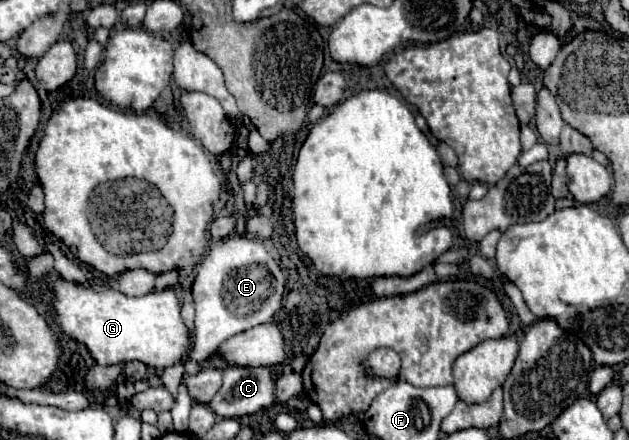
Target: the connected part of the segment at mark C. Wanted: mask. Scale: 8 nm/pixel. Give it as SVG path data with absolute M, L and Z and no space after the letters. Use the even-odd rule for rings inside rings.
M229 365L223 371L223 387L209 401L219 417L243 417L275 401L275 381L267 367Z

